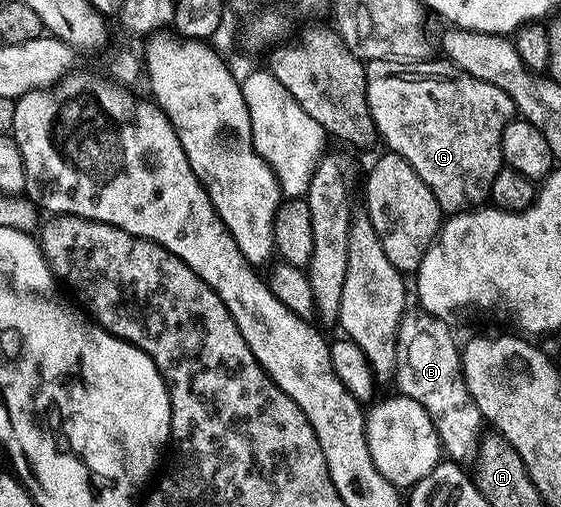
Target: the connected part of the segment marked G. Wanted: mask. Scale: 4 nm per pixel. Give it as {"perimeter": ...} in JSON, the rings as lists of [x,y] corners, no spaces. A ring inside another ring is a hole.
{"perimeter":[[[435,59],[366,61],[367,101],[369,102],[369,110],[373,114],[375,131],[381,137],[382,143],[384,140],[387,143],[386,147],[390,151],[399,153],[405,158],[405,162],[409,162],[409,166],[413,166],[413,170],[417,170],[421,182],[425,182],[425,186],[429,186],[429,190],[433,190],[433,194],[437,198],[439,205],[443,207],[444,213],[458,214],[482,205],[490,197],[493,178],[497,178],[497,174],[505,167],[502,154],[502,132],[516,115],[515,104],[509,98],[509,94],[505,94],[505,90],[501,90],[489,82],[481,82],[481,78],[473,78],[473,74],[461,70],[456,64],[450,63],[446,59]]]}

